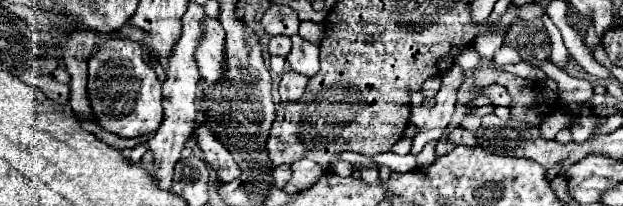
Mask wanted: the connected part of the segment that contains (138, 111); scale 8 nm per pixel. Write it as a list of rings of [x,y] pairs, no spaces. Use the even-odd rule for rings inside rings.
[[[98,34],[98,46],[88,60],[88,94],[90,108],[102,130],[136,138],[154,134],[162,124],[162,92],[160,80],[142,58],[142,46],[132,40],[112,38],[114,34]]]

